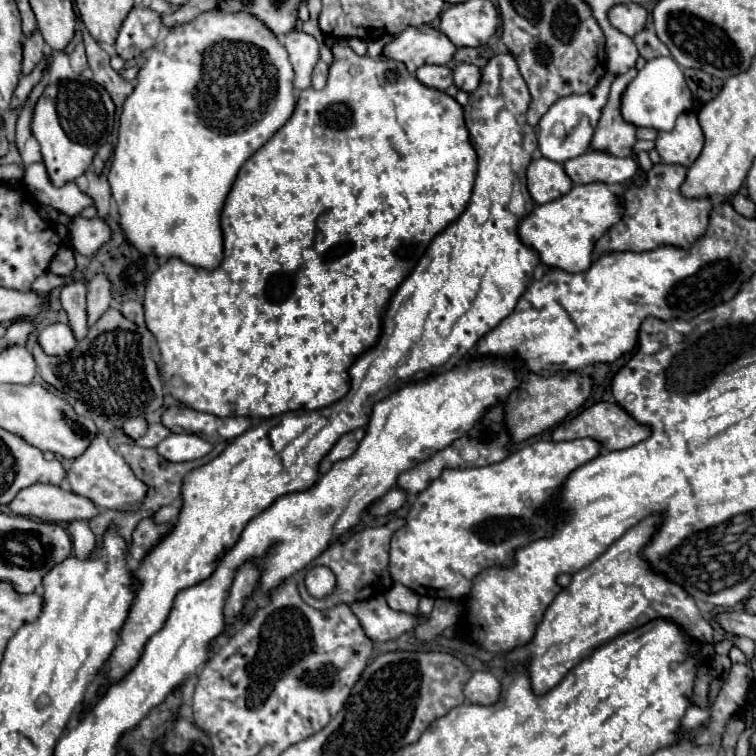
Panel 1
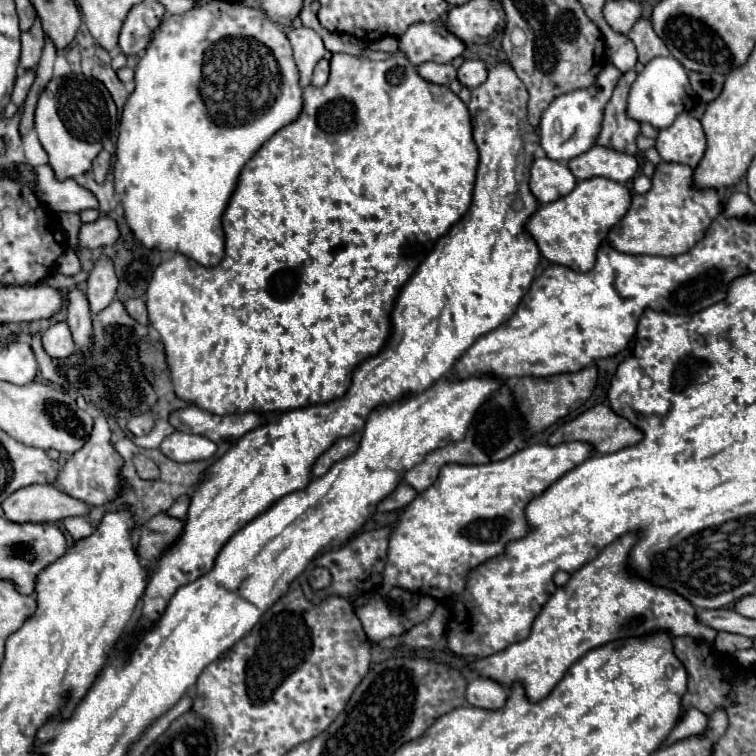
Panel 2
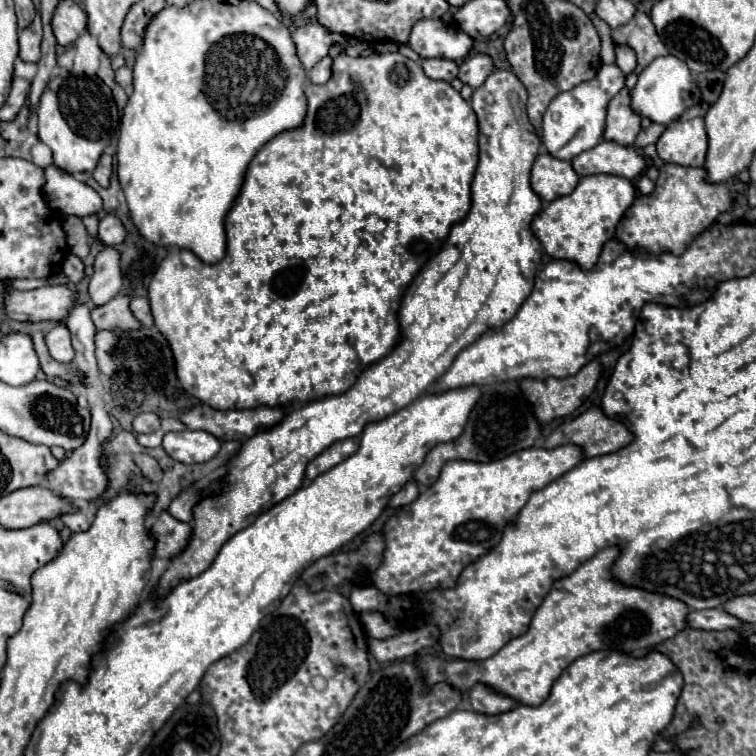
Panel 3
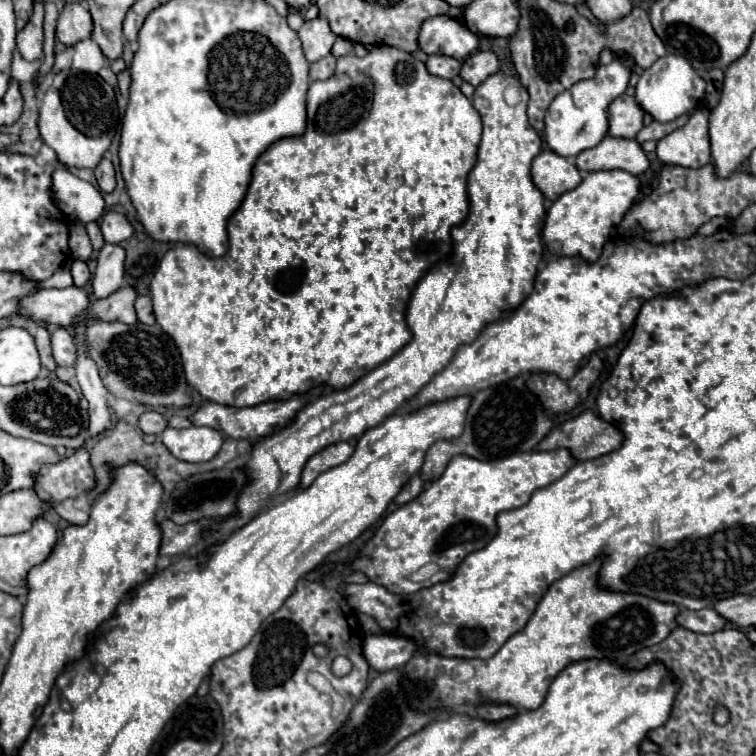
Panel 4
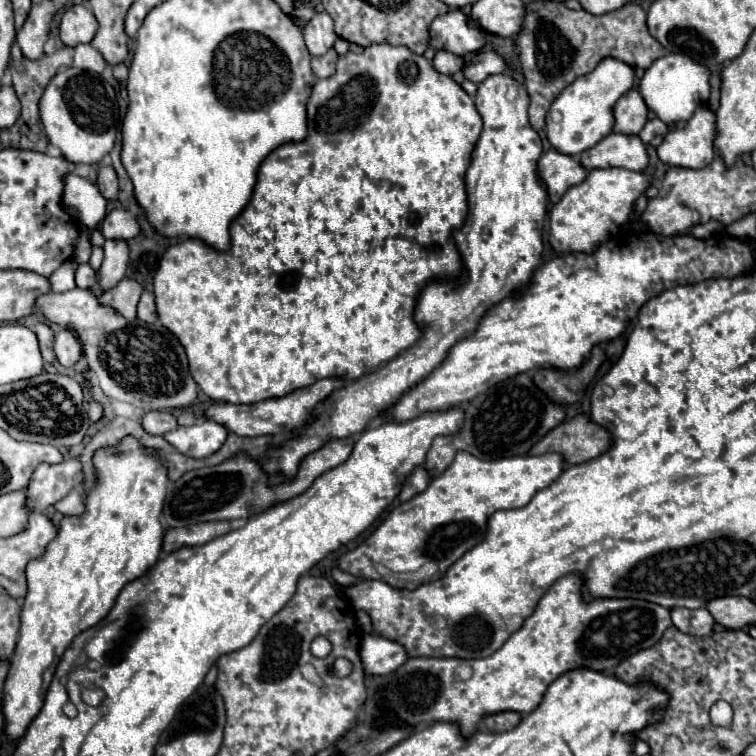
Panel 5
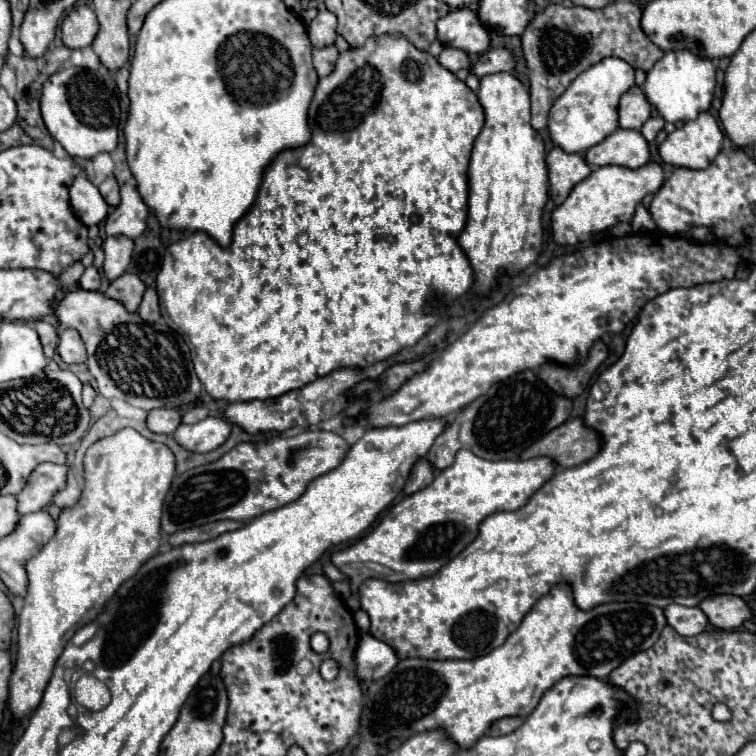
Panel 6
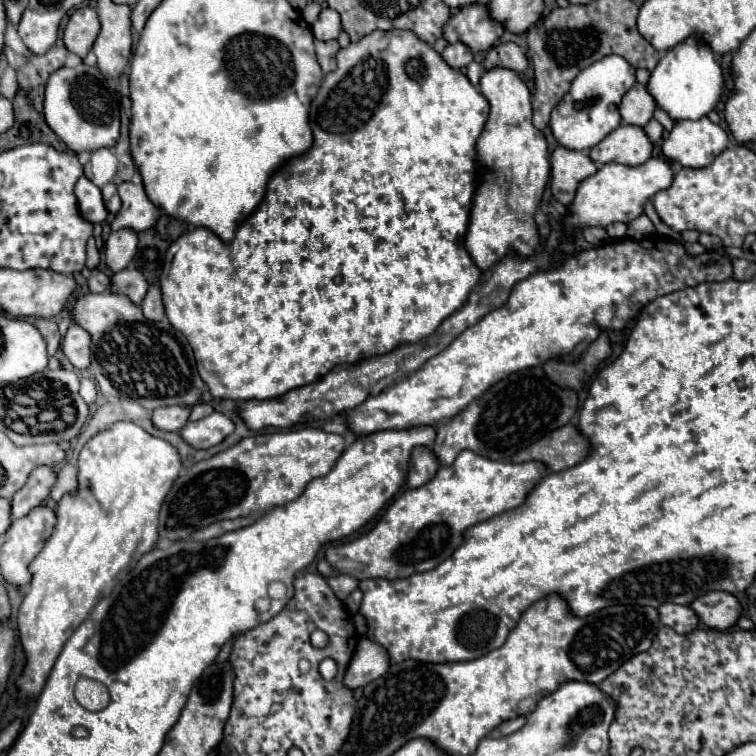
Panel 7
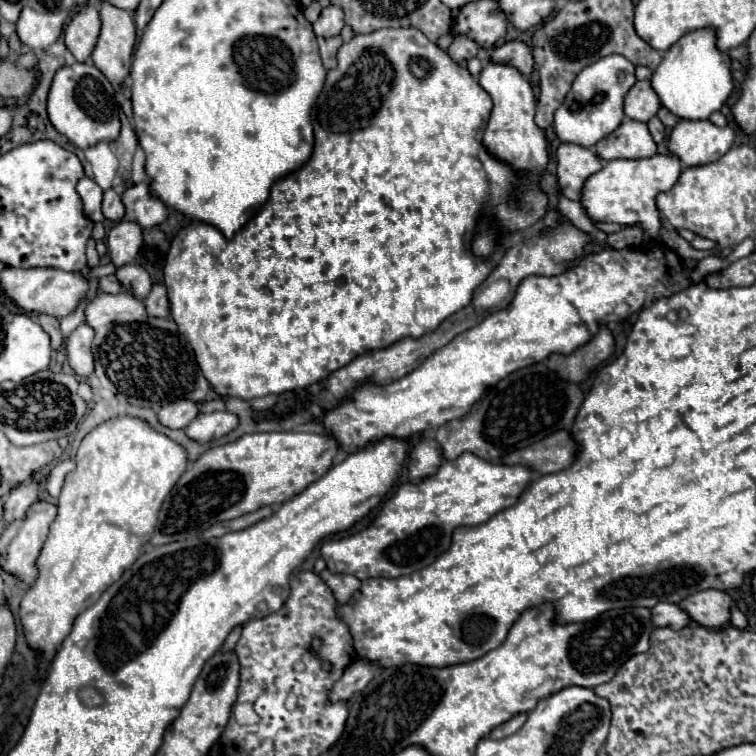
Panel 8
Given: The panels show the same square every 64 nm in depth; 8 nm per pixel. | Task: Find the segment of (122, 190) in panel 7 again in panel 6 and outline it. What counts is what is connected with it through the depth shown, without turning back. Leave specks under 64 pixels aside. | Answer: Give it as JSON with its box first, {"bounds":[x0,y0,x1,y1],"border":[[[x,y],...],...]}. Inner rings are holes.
{"bounds":[106,184,150,238],"border":[[[124,184],[120,186],[122,202],[120,206],[106,218],[106,234],[118,236],[124,234],[128,238],[138,238],[148,226],[150,208],[144,204],[136,186]]]}

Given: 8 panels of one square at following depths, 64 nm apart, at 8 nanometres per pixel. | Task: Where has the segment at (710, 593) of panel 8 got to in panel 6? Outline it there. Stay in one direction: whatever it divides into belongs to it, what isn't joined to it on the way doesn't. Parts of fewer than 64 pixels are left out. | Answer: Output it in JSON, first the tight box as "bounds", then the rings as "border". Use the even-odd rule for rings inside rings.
{"bounds":[698,594,752,630],"border":[[[732,594],[708,596],[708,600],[702,600],[698,608],[706,614],[708,622],[720,630],[740,628],[752,616],[746,602],[740,596]]]}

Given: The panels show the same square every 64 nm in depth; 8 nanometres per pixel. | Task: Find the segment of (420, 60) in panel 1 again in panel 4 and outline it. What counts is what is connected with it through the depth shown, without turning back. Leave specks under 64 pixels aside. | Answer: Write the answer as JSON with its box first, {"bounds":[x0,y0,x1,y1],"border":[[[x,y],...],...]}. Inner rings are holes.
{"bounds":[418,16,480,60],"border":[[[434,16],[422,24],[418,42],[426,54],[446,54],[464,60],[468,54],[478,50],[480,36],[470,32],[458,18]]]}

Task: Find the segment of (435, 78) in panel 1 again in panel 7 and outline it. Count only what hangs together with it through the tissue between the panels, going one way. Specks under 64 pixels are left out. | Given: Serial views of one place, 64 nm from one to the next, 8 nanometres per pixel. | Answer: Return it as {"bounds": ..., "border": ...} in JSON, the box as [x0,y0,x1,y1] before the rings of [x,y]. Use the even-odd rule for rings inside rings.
{"bounds":[442,42,472,68],"border":[[[456,42],[456,44],[448,44],[448,48],[442,52],[442,58],[452,66],[452,68],[462,68],[462,66],[468,66],[472,62],[472,50],[462,44],[462,42]]]}

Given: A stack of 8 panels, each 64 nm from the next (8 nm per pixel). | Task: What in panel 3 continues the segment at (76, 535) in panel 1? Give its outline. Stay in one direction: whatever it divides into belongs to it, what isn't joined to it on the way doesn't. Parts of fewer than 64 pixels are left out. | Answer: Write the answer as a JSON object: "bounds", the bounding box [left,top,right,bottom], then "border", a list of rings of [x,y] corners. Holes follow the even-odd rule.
{"bounds":[60,510,90,532],"border":[[[76,510],[76,512],[72,512],[72,514],[62,514],[60,518],[62,518],[62,522],[64,522],[72,532],[82,532],[82,530],[88,530],[88,528],[90,528],[88,518],[86,518],[80,510]]]}

